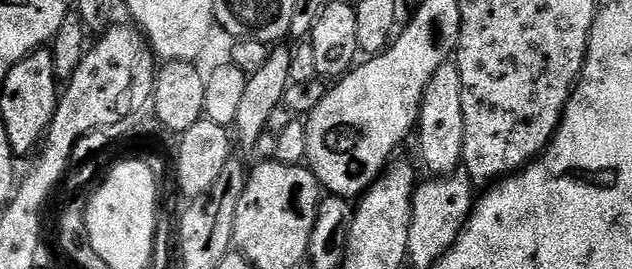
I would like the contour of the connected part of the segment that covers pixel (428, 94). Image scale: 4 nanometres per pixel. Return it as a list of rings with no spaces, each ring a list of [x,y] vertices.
[[[452,55],[448,57],[435,72],[423,92],[423,102],[419,108],[419,123],[414,137],[415,143],[411,146],[412,165],[418,171],[425,171],[429,176],[447,176],[455,166],[458,167],[461,156],[461,142],[458,137],[449,138],[453,132],[453,126],[449,122],[449,112],[454,113],[457,108],[461,82],[458,66],[460,59]]]

